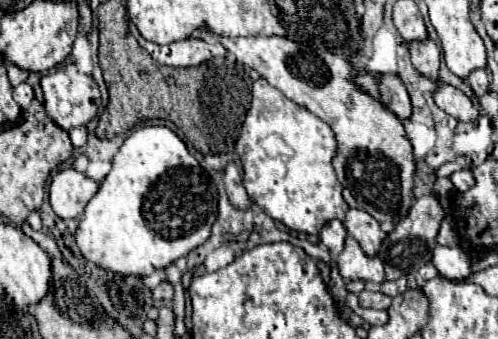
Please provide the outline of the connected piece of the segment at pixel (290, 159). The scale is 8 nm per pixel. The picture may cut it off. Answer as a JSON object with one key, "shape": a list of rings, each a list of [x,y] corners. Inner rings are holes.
{"shape":[[[266,79],[254,81],[252,107],[236,141],[236,153],[244,167],[244,187],[250,199],[272,219],[298,233],[318,235],[322,225],[330,221],[330,209],[334,205],[338,211],[342,209],[344,221],[348,205],[342,199],[342,185],[334,177],[334,149],[336,141],[332,129],[322,119],[286,99]],[[276,139],[284,147],[282,155],[280,149],[276,149],[278,145],[274,145]]]}

